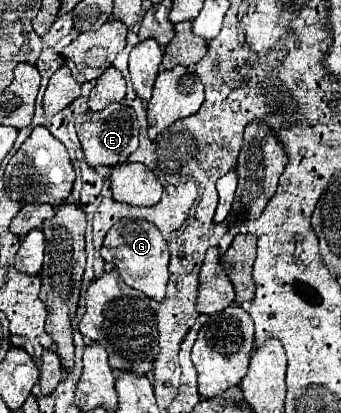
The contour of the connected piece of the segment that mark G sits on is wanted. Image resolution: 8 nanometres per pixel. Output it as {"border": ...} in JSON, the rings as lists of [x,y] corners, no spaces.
{"border":[[[128,220],[128,222],[118,222],[104,238],[104,246],[100,250],[102,258],[106,262],[110,262],[118,274],[122,276],[122,280],[144,292],[148,298],[154,298],[158,302],[164,300],[166,294],[166,284],[168,284],[168,260],[170,260],[170,252],[168,246],[160,234],[160,230],[156,226],[152,226],[146,220]]]}

